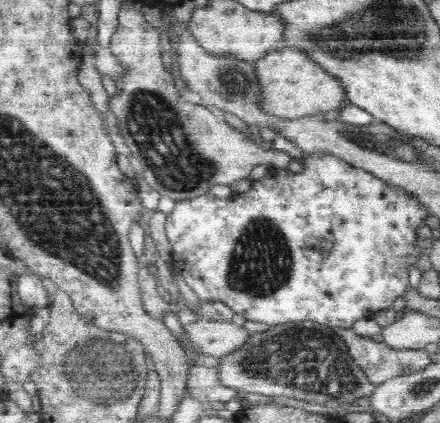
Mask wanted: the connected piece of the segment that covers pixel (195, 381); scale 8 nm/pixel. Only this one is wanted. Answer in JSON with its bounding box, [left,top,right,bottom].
[185,366,236,402]

